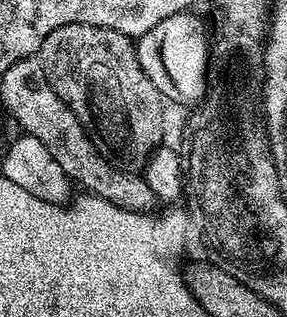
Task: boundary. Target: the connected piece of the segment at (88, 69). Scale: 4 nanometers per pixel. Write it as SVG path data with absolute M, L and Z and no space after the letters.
M65 24L57 32L49 32L38 52L39 63L45 68L49 84L65 100L65 104L87 129L88 136L97 144L101 156L123 170L139 172L147 165L148 158L163 138L163 93L145 76L137 60L136 43L113 28L101 28L93 24Z

